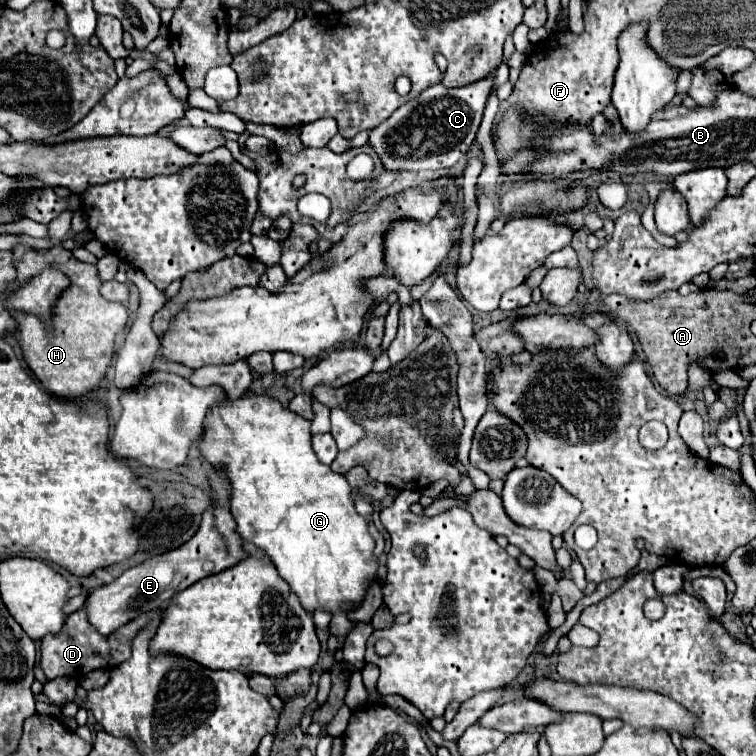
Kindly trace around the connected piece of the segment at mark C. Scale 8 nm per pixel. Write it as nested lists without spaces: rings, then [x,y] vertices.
[[[495,72],[463,88],[431,86],[423,90],[419,98],[413,98],[397,108],[385,122],[379,124],[379,128],[373,128],[369,134],[369,144],[379,154],[383,168],[389,172],[423,172],[451,168],[473,146],[493,84]]]

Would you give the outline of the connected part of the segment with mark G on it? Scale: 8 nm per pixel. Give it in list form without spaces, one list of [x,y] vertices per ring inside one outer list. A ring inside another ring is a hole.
[[[245,392],[241,394],[237,400],[229,400],[223,402],[223,406],[213,406],[209,412],[207,412],[207,422],[203,422],[203,434],[201,434],[201,442],[199,442],[199,452],[201,456],[217,470],[221,470],[221,466],[225,468],[225,476],[231,484],[231,514],[237,522],[237,532],[241,534],[243,540],[247,542],[253,542],[255,546],[259,546],[261,550],[265,550],[279,576],[283,576],[283,580],[291,586],[291,590],[299,596],[301,604],[305,610],[309,612],[315,612],[317,608],[327,608],[331,614],[339,612],[343,604],[353,604],[353,606],[359,606],[365,598],[365,590],[369,588],[369,578],[375,576],[377,572],[377,560],[373,556],[373,550],[375,550],[375,540],[371,538],[369,534],[369,524],[363,516],[357,514],[355,510],[355,504],[353,504],[353,498],[351,498],[351,486],[349,482],[345,480],[345,476],[333,472],[329,466],[321,464],[319,458],[315,456],[313,448],[311,448],[311,422],[297,416],[295,412],[291,412],[289,408],[281,406],[279,400],[275,398],[269,398],[269,396],[257,396],[257,394],[251,394],[251,392]]]

